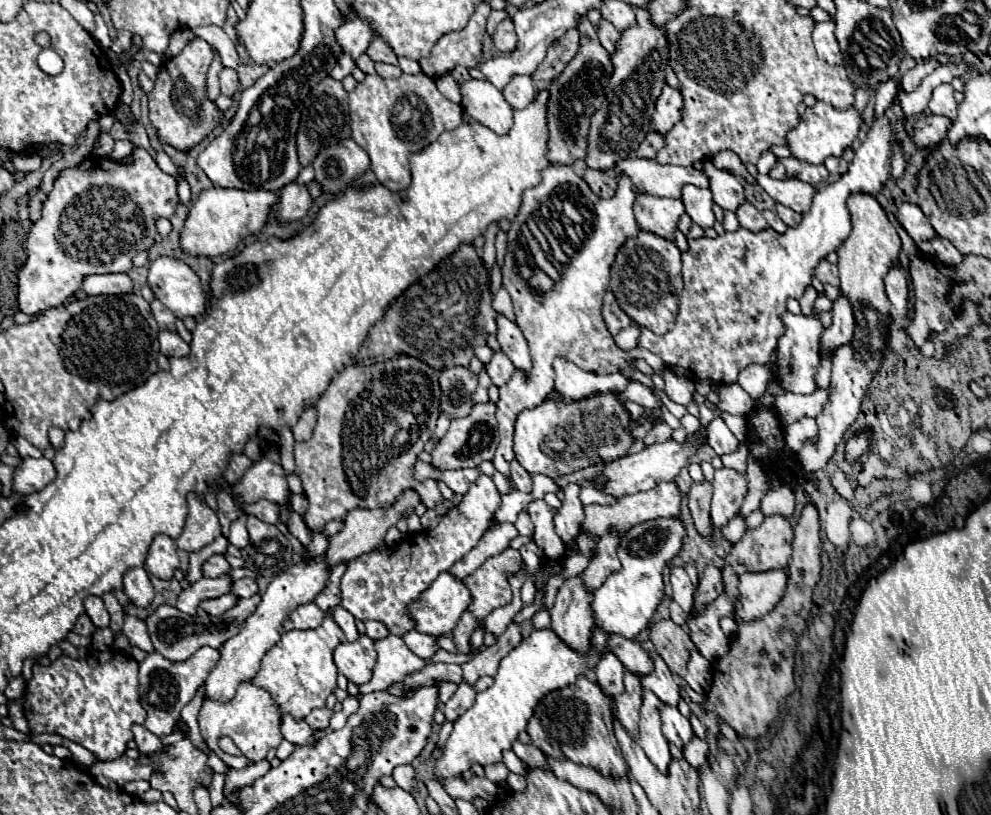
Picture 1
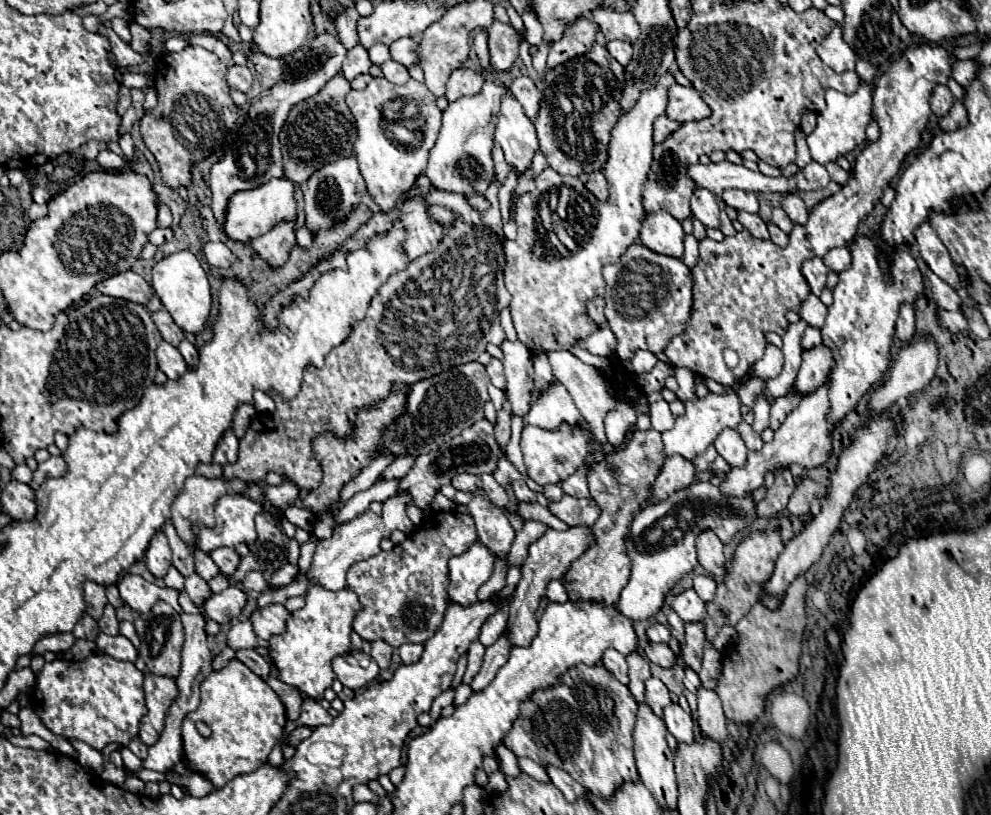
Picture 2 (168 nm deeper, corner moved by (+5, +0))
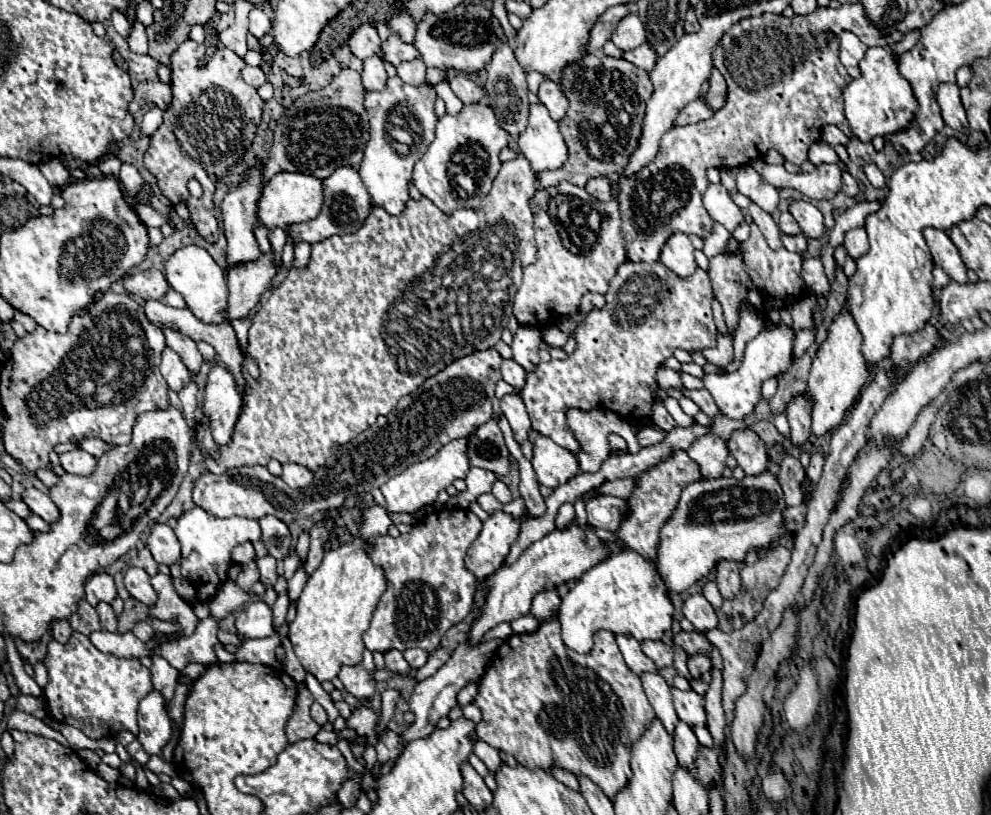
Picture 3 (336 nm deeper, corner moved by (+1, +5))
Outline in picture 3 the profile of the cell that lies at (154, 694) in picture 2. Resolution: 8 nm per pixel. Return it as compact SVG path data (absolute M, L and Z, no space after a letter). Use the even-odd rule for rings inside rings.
M152 691L140 701L138 725L140 725L138 741L142 743L142 747L150 755L160 755L162 745L166 745L172 733L172 723L166 711L166 701L160 691Z

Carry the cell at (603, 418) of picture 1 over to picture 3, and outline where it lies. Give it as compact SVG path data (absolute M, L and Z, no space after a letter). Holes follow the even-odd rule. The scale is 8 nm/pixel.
M536 433L532 445L534 445L532 467L536 471L540 485L554 489L580 473L576 455L560 445L556 445L550 437Z

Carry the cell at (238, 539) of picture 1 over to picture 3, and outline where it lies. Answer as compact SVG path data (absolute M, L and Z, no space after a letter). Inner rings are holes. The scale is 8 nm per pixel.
M194 507L182 513L182 517L178 517L174 533L178 537L182 551L180 559L174 565L170 565L170 577L180 597L186 599L188 603L194 603L194 601L208 601L218 591L218 587L224 583L228 575L228 567L232 565L230 549L234 545L248 541L250 537L260 537L260 525L256 519L248 517L216 519L210 517L204 509Z

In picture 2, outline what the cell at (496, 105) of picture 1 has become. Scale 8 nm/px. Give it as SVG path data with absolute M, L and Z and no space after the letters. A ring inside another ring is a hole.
M504 96L502 98L502 108L500 108L500 114L498 114L498 126L496 126L496 142L502 146L504 154L506 154L506 162L510 166L510 174L506 178L506 182L502 184L500 188L500 206L504 210L504 216L508 212L508 206L510 206L510 194L512 190L518 186L520 182L520 174L524 170L530 168L530 162L534 158L536 152L540 152L540 146L538 146L538 136L536 136L536 128L534 128L534 122L524 114L522 106L518 100L510 98L510 96Z

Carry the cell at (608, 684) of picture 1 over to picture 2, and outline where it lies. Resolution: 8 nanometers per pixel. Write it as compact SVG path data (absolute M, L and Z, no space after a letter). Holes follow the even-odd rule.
M608 648L602 656L602 664L622 682L622 684L628 684L630 678L628 678L628 664L626 664L626 658L622 654L618 654L618 650L614 648Z

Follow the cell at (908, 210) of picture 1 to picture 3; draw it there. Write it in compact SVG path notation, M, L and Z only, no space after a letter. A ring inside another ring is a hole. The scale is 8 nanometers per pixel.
M926 227L924 237L926 237L926 243L930 247L934 265L942 267L944 273L950 279L954 279L956 283L968 283L966 265L962 263L962 259L958 255L958 249L952 243L952 239L948 237L948 233L940 231L940 229L934 229L934 227Z

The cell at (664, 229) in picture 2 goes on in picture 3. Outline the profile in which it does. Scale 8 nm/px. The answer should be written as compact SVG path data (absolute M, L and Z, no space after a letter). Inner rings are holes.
M674 231L666 243L662 245L660 251L660 261L672 269L674 273L678 273L680 277L686 277L690 273L694 273L696 269L696 261L694 261L694 245L690 243L688 235L682 231Z

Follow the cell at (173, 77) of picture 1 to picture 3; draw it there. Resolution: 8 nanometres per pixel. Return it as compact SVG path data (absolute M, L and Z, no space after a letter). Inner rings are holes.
M184 41L172 53L170 61L172 103L164 111L164 123L150 137L144 163L156 175L158 187L172 203L178 203L180 199L188 201L194 227L208 243L216 243L218 223L212 203L214 183L228 171L230 165L240 161L246 147L250 147L260 123L264 101L256 89L246 85L240 77L246 63L226 47L218 47L206 59L206 45ZM190 179L196 179L202 185L202 197L190 195Z

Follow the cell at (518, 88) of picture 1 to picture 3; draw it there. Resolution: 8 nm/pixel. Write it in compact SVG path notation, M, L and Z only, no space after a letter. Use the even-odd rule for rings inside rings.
M544 79L540 83L540 89L538 89L538 99L542 105L546 105L546 109L550 111L550 117L554 121L560 121L566 113L566 97L562 93L562 89L550 81L550 79Z

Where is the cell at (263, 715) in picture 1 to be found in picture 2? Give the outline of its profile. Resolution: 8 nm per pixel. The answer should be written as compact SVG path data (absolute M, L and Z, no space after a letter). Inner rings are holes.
M230 660L222 670L214 670L208 678L202 680L200 686L200 706L198 710L190 712L182 722L182 748L184 748L184 760L188 770L202 774L208 778L216 790L220 790L226 782L230 782L238 774L248 774L258 770L262 764L266 764L274 744L282 738L286 726L286 710L280 702L278 694L260 678L256 676L248 666L244 666L240 660ZM196 722L204 722L212 734L208 738L200 736L196 730Z

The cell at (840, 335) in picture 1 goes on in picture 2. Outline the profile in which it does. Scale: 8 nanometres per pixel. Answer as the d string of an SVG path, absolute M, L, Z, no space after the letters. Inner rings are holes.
M816 346L804 352L802 366L792 390L802 396L814 394L814 390L818 390L818 386L826 382L826 376L830 374L832 366L834 366L834 358L826 346Z

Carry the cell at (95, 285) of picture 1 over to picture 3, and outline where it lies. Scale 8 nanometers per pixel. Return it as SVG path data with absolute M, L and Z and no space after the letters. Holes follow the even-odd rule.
M148 269L148 271L136 271L132 275L126 275L122 279L122 287L126 293L138 297L138 301L150 301L150 299L160 299L166 295L170 289L166 285L166 277L162 277L160 271Z

